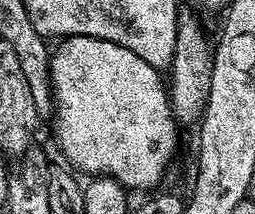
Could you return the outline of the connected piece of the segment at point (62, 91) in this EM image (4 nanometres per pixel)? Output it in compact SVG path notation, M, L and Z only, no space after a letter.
M72 34L53 47L50 55L50 88L52 91L52 119L54 138L62 154L75 171L83 170L86 176L105 176L126 187L127 191L153 191L166 174L174 153L178 150L180 123L170 106L167 83L163 75L152 68L136 52L120 48L108 40Z

